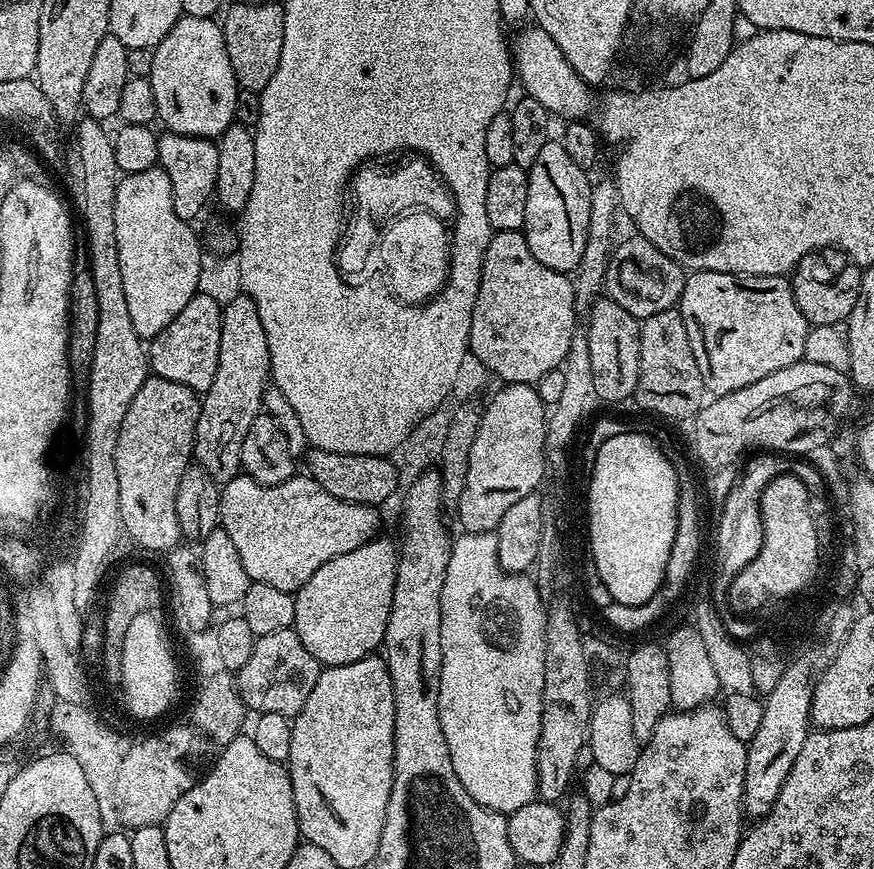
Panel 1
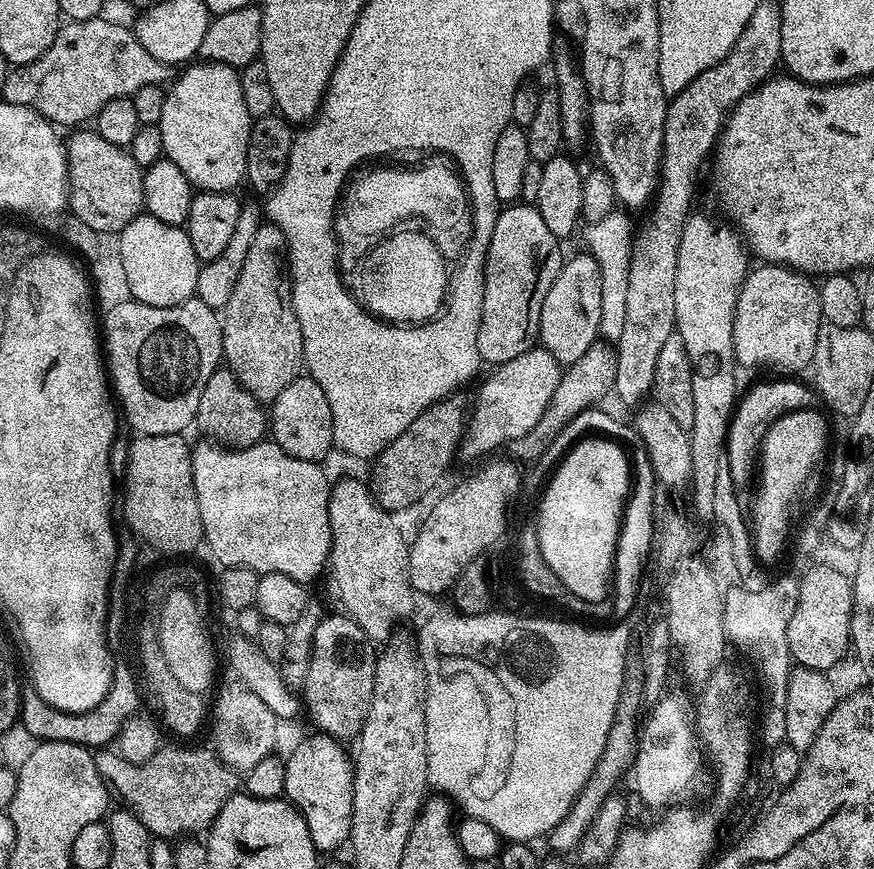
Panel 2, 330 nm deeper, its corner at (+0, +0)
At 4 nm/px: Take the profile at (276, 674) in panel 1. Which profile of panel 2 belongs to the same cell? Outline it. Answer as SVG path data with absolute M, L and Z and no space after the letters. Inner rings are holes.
M346 614L339 615L328 616L325 620L323 617L316 621L310 668L306 670L306 682L302 689L302 708L306 716L308 712L309 718L320 727L317 729L321 733L331 734L341 741L348 742L359 736L366 722L366 714L370 714L370 698L374 698L374 670L378 648L358 626L356 620Z

